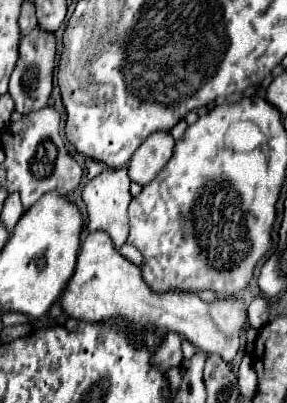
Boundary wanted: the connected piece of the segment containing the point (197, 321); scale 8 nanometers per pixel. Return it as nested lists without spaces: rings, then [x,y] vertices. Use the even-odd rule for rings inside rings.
[[[95,232],[85,238],[75,274],[61,296],[61,306],[71,318],[87,322],[123,318],[133,338],[147,344],[151,352],[157,350],[167,332],[177,332],[205,354],[217,354],[225,362],[231,362],[241,348],[241,334],[245,334],[247,350],[257,338],[257,332],[247,324],[247,306],[243,300],[217,298],[203,302],[193,292],[153,292],[141,278],[141,270],[115,250],[105,232]]]

